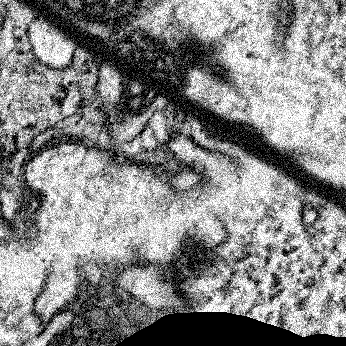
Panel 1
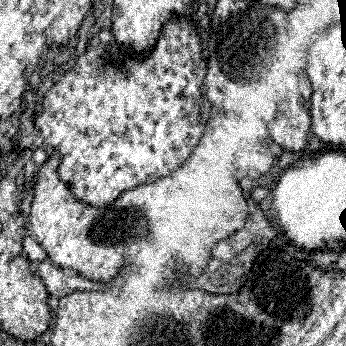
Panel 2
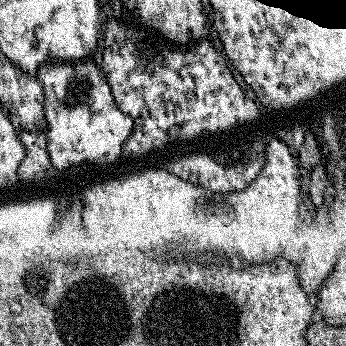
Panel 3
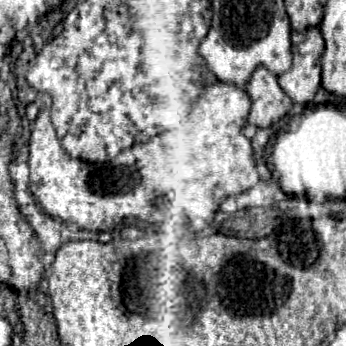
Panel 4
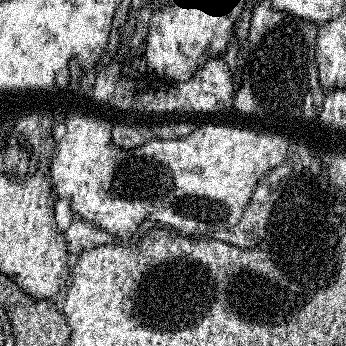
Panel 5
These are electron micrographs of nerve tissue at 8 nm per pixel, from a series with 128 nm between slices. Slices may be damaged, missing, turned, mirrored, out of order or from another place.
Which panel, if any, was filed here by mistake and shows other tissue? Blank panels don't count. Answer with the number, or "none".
1

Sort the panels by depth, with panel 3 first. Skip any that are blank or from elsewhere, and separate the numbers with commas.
3, 4, 2, 5

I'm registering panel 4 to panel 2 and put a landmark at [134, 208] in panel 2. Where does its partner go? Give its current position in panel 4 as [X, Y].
[134, 159]

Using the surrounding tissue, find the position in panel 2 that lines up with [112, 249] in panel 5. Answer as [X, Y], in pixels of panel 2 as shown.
[98, 290]

